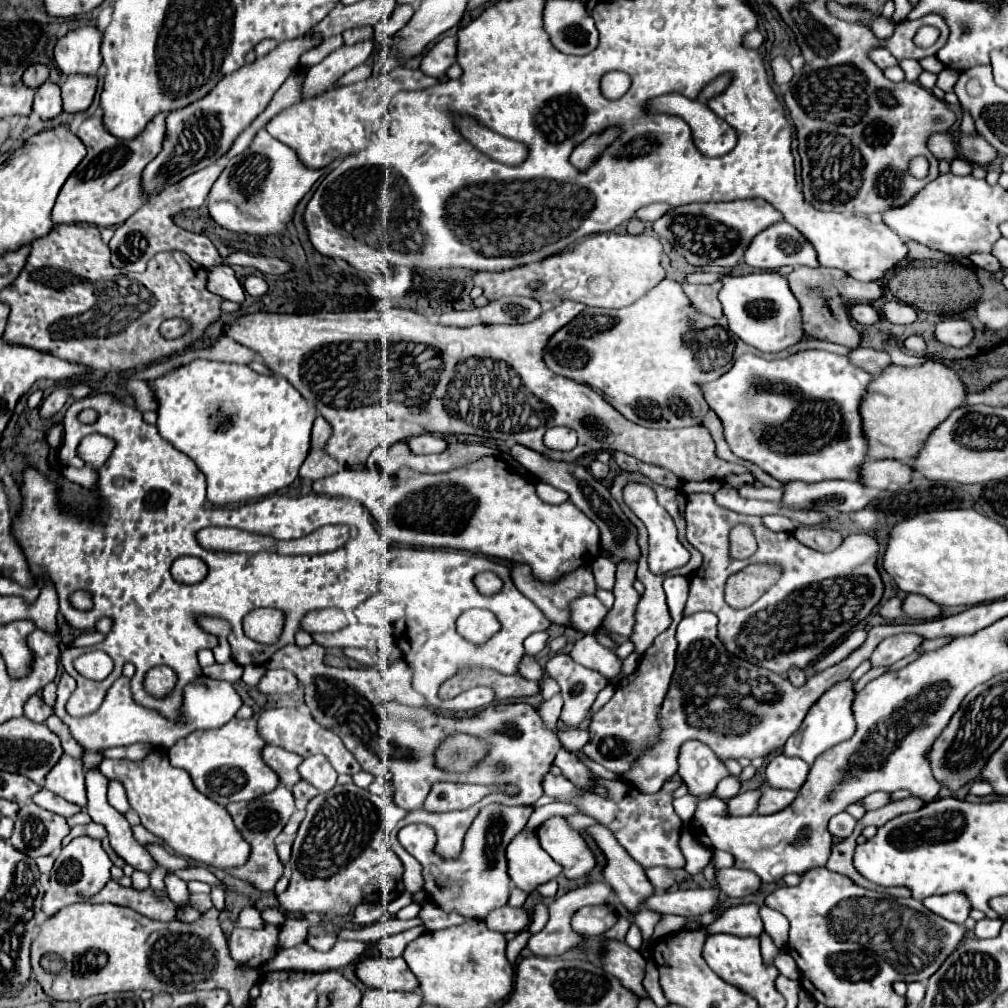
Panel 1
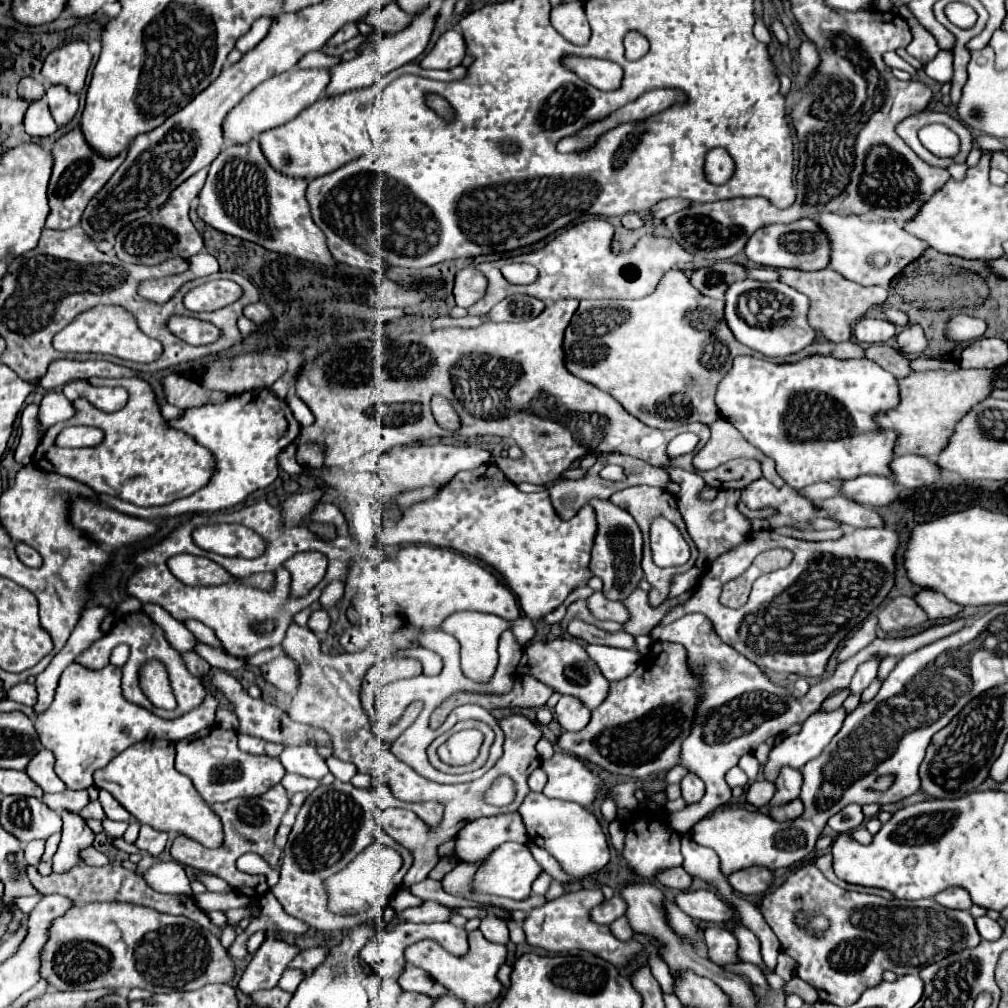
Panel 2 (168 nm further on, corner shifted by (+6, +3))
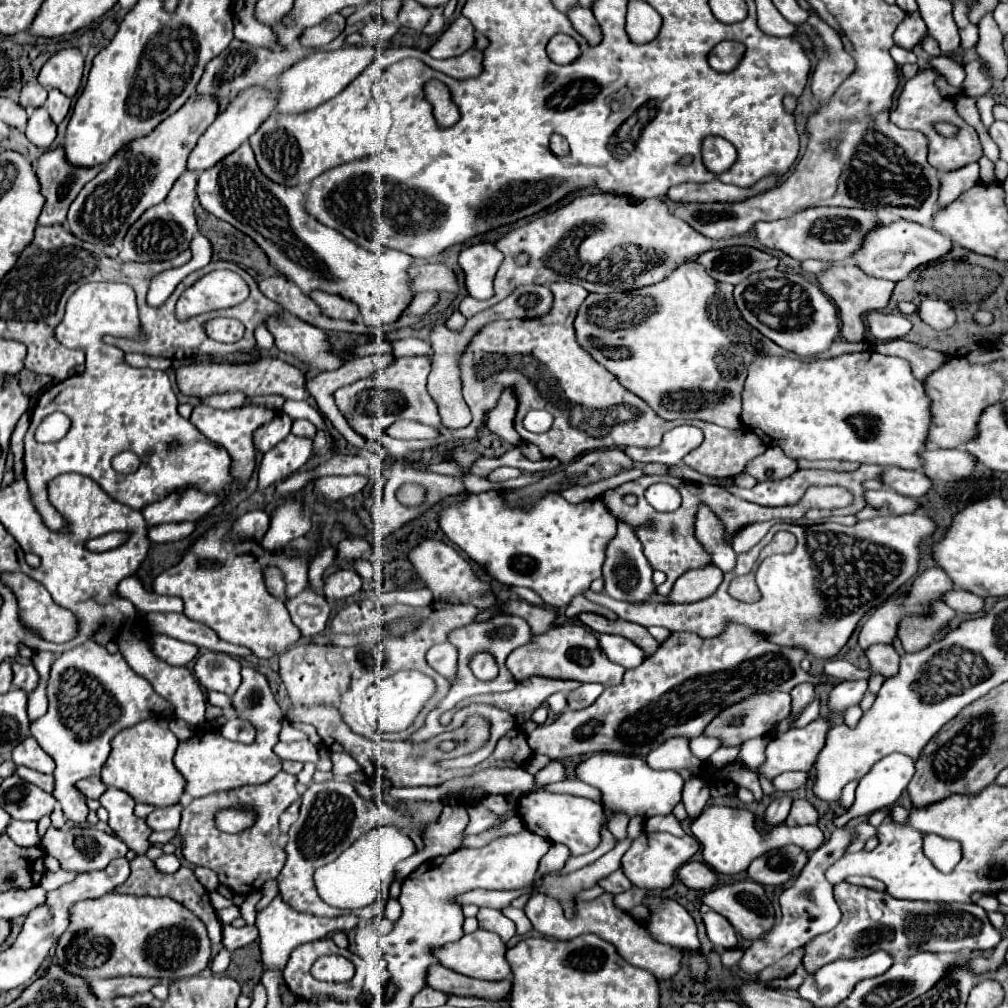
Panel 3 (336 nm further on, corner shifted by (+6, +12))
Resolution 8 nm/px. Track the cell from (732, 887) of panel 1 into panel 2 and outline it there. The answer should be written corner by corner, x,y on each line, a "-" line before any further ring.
752,866
744,870
736,870
728,876
728,884
738,892
738,894
764,894
772,886
774,874
768,868
762,866

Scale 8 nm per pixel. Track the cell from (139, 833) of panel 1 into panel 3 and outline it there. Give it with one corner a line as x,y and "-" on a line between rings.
176,803
176,805
170,805
170,807
160,807
160,809
154,809
154,811
146,817
146,823
148,823
154,831
178,829
180,813
182,813
182,803

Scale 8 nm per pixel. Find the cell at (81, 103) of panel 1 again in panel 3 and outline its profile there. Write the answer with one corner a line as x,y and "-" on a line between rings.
50,91
48,93
48,99
46,99
46,105
44,105
52,117
52,121
58,125
66,115
68,115
68,109
70,109
70,99
66,95
62,95
60,91

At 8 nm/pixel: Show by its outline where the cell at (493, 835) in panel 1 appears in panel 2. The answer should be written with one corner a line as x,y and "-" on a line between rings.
500,814
490,818
478,818
468,822
456,836
454,852
450,854
456,862
472,864
482,868
486,858
494,848
504,844
506,840
528,842
526,828
520,820
520,814

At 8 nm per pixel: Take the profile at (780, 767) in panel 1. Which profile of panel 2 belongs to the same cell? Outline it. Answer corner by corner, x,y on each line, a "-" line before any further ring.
780,768
778,778
774,780
776,784
776,796
770,800
772,806
776,804
786,804
788,800
798,798
800,794
800,786
802,786
802,772
794,770
794,768

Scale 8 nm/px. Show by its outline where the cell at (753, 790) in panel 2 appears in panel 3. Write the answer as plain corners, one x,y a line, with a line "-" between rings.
784,773
784,775
778,775
772,783
778,793
786,793
786,791
804,787
808,783
808,779
810,779
810,773

